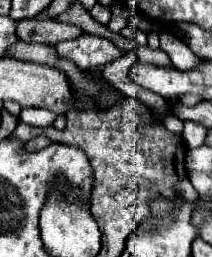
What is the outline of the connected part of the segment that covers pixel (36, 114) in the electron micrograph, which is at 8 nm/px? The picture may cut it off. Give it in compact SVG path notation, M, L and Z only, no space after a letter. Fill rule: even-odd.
M23 109L19 117L21 117L21 121L25 121L27 125L33 125L33 127L47 127L55 121L55 115L49 111L43 111L43 109Z

